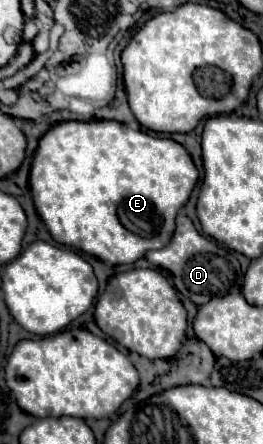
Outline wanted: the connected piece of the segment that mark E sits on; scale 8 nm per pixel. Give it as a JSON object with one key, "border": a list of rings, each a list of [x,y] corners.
{"border":[[[115,120],[61,122],[41,140],[33,156],[29,188],[35,208],[55,242],[73,246],[107,264],[133,264],[145,252],[169,244],[175,230],[175,216],[185,206],[199,172],[187,150],[169,140],[143,130],[131,130]]]}

